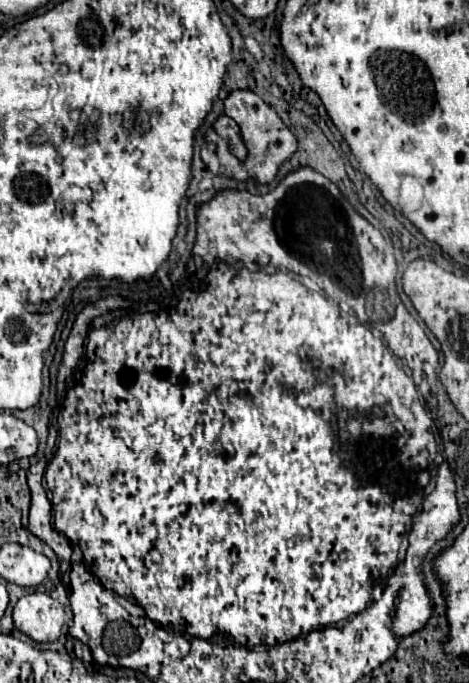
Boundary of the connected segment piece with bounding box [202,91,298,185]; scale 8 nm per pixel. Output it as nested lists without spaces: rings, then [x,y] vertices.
[[[234,91],[226,97],[224,101],[224,113],[234,119],[238,123],[238,127],[242,127],[242,141],[248,149],[246,159],[238,159],[234,155],[234,151],[230,149],[230,145],[218,137],[214,131],[206,133],[208,141],[214,141],[216,151],[208,153],[206,147],[202,147],[202,159],[206,163],[206,167],[216,173],[216,175],[224,175],[224,177],[232,177],[236,181],[254,181],[258,185],[268,185],[276,179],[278,169],[284,161],[288,161],[296,149],[298,149],[298,141],[292,135],[292,131],[282,123],[282,119],[278,117],[278,113],[266,105],[256,93],[252,91]]]

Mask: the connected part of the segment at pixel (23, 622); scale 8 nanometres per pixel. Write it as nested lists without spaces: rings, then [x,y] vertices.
[[[30,593],[14,607],[14,625],[38,643],[50,643],[60,637],[66,621],[64,607],[48,593]]]

